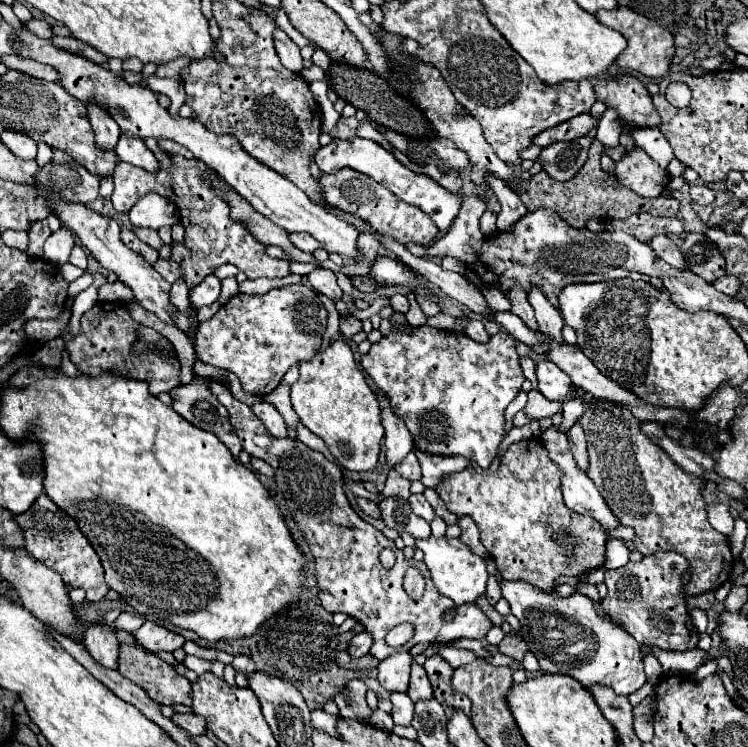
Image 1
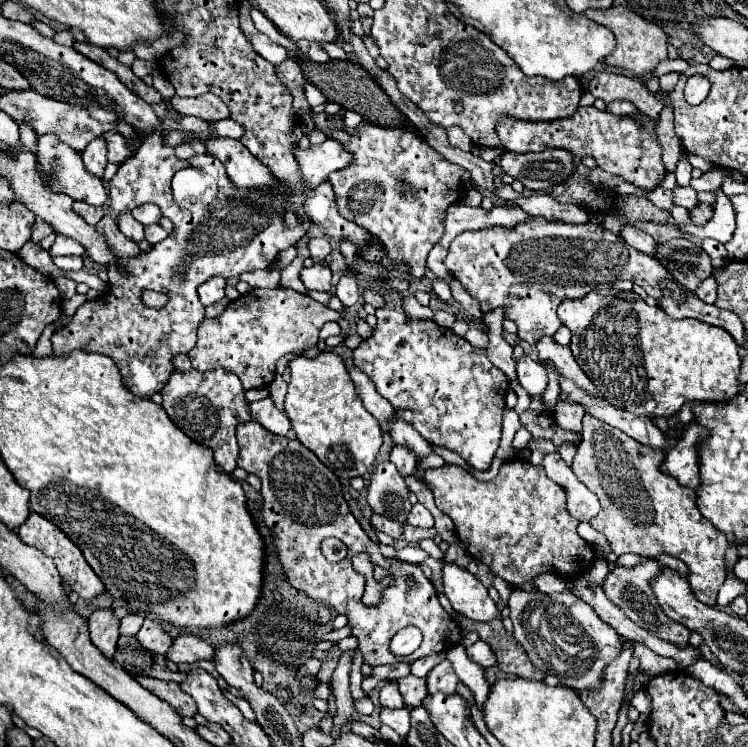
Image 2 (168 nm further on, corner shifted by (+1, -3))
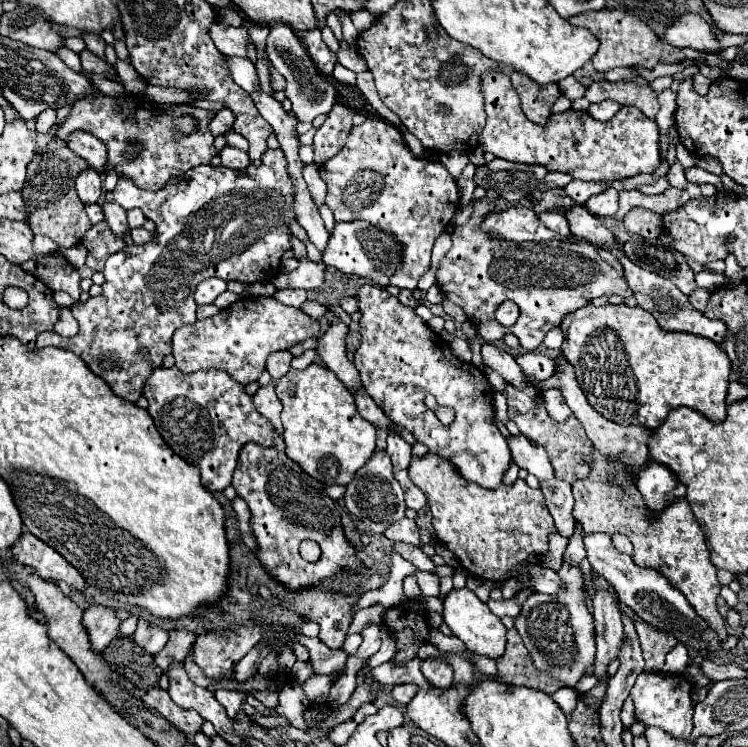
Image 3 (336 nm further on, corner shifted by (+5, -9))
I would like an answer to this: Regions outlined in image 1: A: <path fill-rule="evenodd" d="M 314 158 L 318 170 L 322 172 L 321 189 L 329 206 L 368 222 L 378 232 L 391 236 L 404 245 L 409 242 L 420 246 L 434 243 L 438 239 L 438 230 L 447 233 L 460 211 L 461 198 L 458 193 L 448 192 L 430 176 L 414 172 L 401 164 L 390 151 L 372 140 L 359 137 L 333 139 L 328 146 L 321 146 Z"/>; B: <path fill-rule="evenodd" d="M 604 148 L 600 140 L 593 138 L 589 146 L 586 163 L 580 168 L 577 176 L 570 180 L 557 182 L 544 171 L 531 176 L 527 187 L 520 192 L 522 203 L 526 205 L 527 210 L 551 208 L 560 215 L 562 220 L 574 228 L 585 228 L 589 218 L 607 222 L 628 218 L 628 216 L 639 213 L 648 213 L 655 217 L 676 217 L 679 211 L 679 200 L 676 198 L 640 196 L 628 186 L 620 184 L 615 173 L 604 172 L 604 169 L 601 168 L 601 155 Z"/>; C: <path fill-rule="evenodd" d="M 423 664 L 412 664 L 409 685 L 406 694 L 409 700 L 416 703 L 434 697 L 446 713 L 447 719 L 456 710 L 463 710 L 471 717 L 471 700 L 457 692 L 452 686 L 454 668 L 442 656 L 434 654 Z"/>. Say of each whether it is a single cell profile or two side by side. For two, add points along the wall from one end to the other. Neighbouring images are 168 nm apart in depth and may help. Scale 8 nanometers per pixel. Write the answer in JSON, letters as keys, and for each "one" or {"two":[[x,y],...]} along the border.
{"A":{"two":[[322,175],[333,173],[346,166],[365,173],[400,198],[419,207],[438,229]]},"B":"one","C":{"two":[[423,666],[430,682],[433,696]]}}

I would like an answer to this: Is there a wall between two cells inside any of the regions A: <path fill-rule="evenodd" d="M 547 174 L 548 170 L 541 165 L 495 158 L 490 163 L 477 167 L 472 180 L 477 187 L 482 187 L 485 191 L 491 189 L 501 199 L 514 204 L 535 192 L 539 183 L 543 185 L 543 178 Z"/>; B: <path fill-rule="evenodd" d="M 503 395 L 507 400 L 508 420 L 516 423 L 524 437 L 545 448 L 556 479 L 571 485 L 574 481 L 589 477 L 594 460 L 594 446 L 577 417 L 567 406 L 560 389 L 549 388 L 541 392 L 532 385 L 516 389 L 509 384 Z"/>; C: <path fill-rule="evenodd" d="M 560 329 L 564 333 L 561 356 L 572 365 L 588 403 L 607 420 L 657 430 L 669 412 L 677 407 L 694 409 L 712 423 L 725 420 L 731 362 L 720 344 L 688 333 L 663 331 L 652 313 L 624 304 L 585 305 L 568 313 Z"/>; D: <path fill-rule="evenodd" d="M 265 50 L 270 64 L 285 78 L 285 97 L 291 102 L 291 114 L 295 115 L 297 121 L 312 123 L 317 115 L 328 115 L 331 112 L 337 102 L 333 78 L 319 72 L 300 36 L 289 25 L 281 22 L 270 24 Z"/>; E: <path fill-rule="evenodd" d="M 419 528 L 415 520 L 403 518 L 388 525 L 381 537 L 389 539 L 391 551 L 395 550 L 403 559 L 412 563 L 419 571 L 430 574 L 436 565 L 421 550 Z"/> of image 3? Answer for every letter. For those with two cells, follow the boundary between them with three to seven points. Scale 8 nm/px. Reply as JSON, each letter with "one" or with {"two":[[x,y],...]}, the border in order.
{"A":"one","B":{"two":[[542,392],[545,410],[552,418],[561,421],[571,413]]},"C":"one","D":"one","E":{"two":[[390,543],[392,541],[402,541],[419,546]]}}

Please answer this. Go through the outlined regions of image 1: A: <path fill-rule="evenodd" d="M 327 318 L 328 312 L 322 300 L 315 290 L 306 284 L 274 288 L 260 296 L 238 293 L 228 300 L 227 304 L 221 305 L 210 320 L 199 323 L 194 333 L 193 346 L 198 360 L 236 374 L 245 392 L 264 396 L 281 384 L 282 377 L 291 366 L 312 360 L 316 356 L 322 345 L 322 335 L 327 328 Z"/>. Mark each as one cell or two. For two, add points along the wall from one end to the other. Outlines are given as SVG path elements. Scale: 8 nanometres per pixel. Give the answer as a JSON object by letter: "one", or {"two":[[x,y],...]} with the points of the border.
{"A":"one"}

